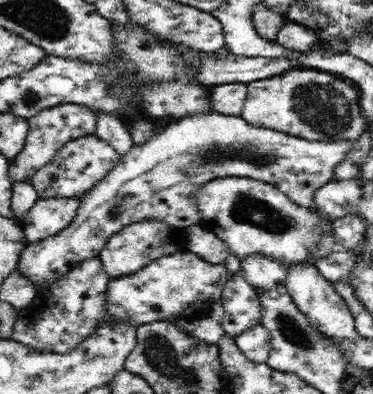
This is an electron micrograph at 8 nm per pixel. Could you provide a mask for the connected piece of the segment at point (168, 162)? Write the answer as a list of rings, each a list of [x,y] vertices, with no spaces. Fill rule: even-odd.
[[[201,111],[199,113],[195,112],[193,115],[183,115],[178,119],[174,119],[167,127],[163,127],[161,131],[156,131],[148,138],[145,138],[141,143],[134,143],[121,154],[120,159],[117,162],[117,165],[99,183],[96,183],[96,186],[93,187],[89,193],[79,199],[80,206],[77,210],[76,218],[73,219],[72,224],[68,228],[65,228],[60,234],[54,235],[51,238],[44,239],[43,241],[37,242],[35,244],[28,243],[21,251],[19,259],[17,259],[17,270],[16,273],[21,274],[21,277],[25,278],[26,281],[31,282],[35,286],[36,291],[47,291],[52,289],[53,286],[59,285],[69,273],[79,267],[81,264],[92,260],[93,258],[98,258],[101,250],[104,249],[105,244],[109,241],[109,238],[119,231],[123,230],[125,226],[131,226],[137,222],[163,222],[165,225],[175,228],[178,231],[184,231],[195,224],[200,224],[202,221],[201,210],[199,209],[199,193],[203,191],[206,184],[209,184],[211,181],[216,180],[217,178],[233,178],[236,176],[239,177],[252,177],[253,179],[259,179],[261,181],[270,183],[277,187],[277,189],[283,190],[291,199],[296,200],[297,203],[304,205],[305,207],[310,207],[315,210],[313,206],[313,193],[321,185],[325,185],[328,181],[334,179],[336,175],[336,167],[340,165],[341,162],[344,162],[345,159],[349,157],[349,154],[353,154],[356,151],[357,140],[341,139],[341,140],[307,140],[296,137],[295,135],[290,135],[281,131],[273,130],[269,127],[263,127],[261,125],[255,125],[249,123],[241,114],[239,115],[227,115],[219,111]]]

